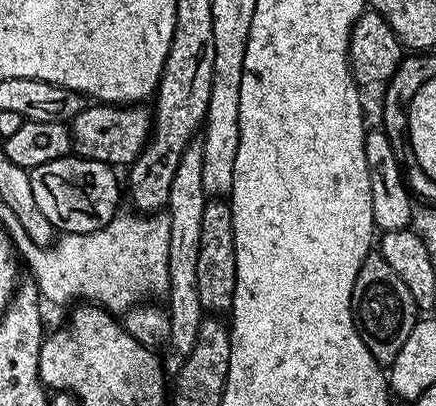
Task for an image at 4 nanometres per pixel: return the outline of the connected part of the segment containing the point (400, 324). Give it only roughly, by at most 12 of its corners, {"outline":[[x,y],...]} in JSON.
{"outline":[[372,251],[350,307],[364,347],[388,367],[416,306],[400,275]]}

